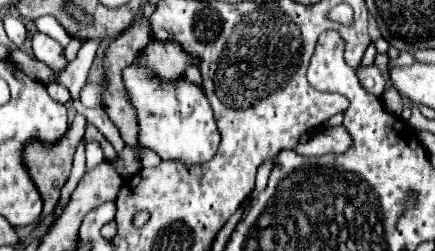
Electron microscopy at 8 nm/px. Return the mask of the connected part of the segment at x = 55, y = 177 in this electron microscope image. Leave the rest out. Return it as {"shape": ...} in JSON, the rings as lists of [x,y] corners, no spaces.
{"shape":[[[30,143],[26,151],[28,173],[36,183],[42,199],[44,209],[40,219],[50,215],[60,201],[60,189],[70,177],[74,147],[62,147],[62,153],[52,153],[54,147],[40,147],[40,143]]]}

